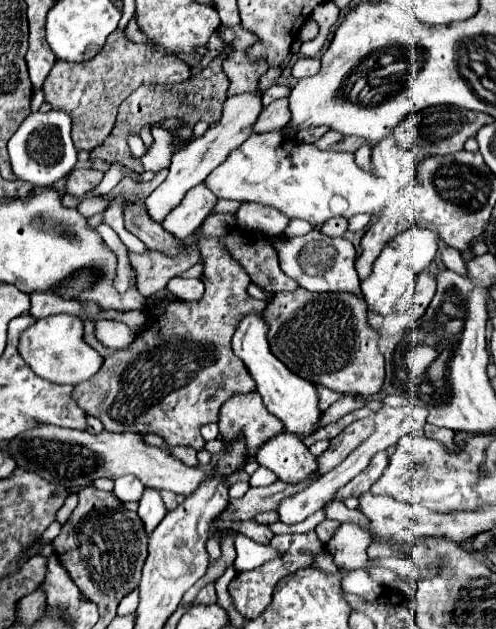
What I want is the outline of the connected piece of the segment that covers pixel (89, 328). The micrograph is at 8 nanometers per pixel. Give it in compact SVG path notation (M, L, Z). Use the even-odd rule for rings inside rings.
M209 214L207 220L198 228L198 246L204 258L203 277L205 292L203 298L197 302L187 300L169 300L161 308L145 308L147 312L147 326L137 334L137 338L123 350L111 350L103 346L95 338L95 322L85 320L85 342L97 348L103 356L101 372L93 380L87 380L83 386L75 386L73 400L79 408L83 408L87 414L99 418L103 422L105 430L111 432L149 432L149 434L161 434L171 446L191 446L195 450L201 450L205 446L205 440L199 434L199 428L203 424L215 422L219 416L221 404L235 392L249 392L255 390L253 378L247 372L245 364L233 356L233 350L229 348L229 338L237 328L237 322L241 316L249 312L263 312L267 302L263 300L251 300L245 292L249 280L249 274L245 268L229 256L229 252L223 248L221 236L227 234L235 226L235 214Z

